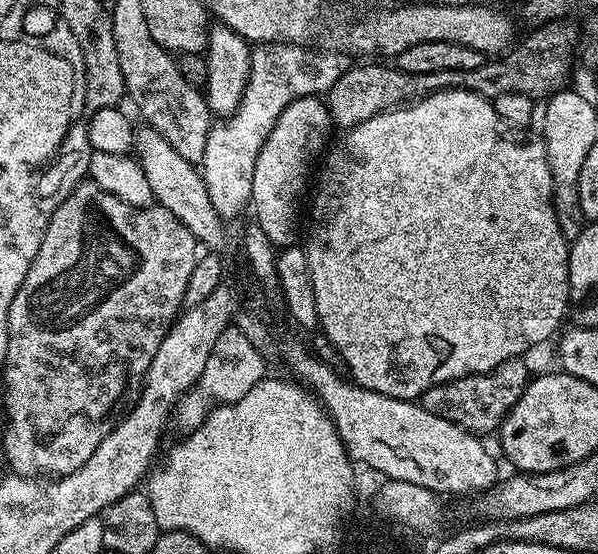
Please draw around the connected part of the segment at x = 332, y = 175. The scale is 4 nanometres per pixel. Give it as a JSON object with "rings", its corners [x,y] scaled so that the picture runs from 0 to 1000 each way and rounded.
{"rings":[[[761,161],[731,164],[676,193],[657,193],[635,204],[584,231],[574,242],[579,245],[550,267],[528,316],[532,347],[523,347],[525,375],[518,374],[515,381],[518,419],[512,424],[508,451],[515,464],[522,522],[528,529],[532,590],[537,603],[555,616],[565,641],[580,655],[584,682],[600,699],[657,720],[692,724],[717,699],[778,677],[801,677],[843,652],[878,643],[878,634],[903,625],[911,612],[925,614],[941,588],[940,574],[948,574],[953,552],[953,439],[943,421],[936,421],[936,406],[930,406],[926,336],[913,265],[903,255],[858,258],[839,245],[839,235],[843,224],[821,181],[788,164]]]}

